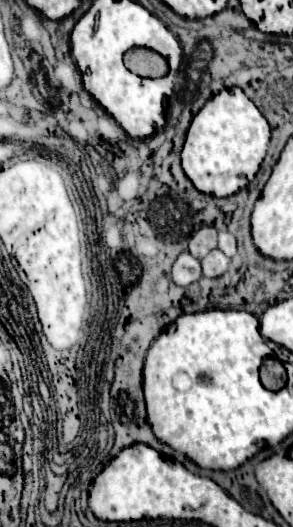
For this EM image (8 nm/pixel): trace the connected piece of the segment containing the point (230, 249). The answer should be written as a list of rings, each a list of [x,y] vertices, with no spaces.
[[[222,230],[218,234],[218,248],[226,254],[226,256],[234,256],[236,254],[236,238],[228,232],[228,230]]]

